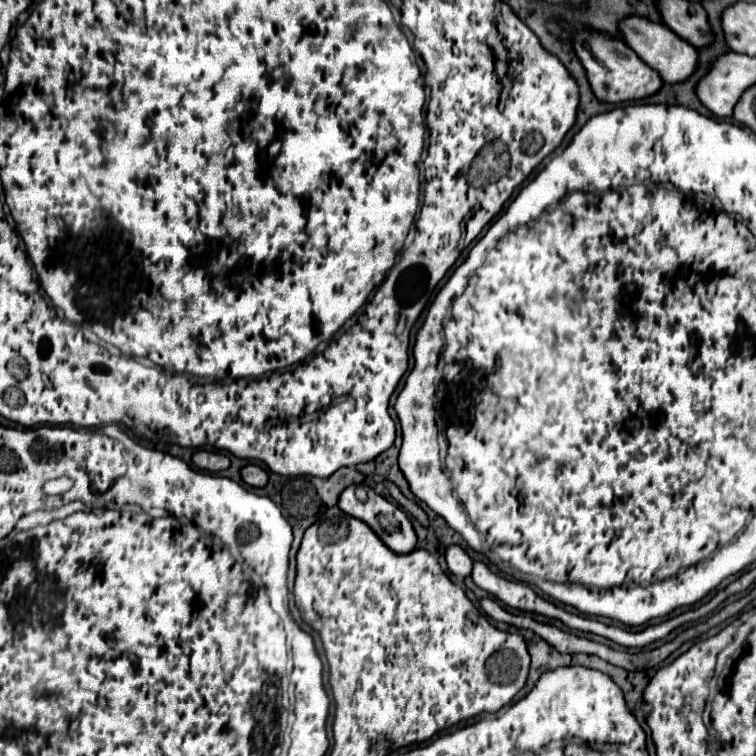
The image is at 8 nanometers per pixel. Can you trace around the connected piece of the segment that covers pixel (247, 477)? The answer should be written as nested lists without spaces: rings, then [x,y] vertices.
[[[248,464],[248,466],[244,466],[244,468],[240,470],[240,474],[242,474],[242,480],[244,480],[248,486],[262,488],[262,486],[266,486],[266,482],[268,482],[268,474],[266,474],[266,470],[262,470],[262,468],[256,466],[256,464]]]

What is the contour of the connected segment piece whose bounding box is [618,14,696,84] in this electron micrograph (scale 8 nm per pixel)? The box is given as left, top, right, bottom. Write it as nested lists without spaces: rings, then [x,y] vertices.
[[[636,14],[622,18],[618,24],[620,24],[622,40],[638,54],[638,58],[642,62],[646,62],[650,68],[654,68],[664,82],[676,84],[676,82],[682,82],[684,78],[688,78],[694,72],[694,68],[696,68],[696,48],[692,44],[688,44],[686,40],[682,40],[678,34],[674,34],[668,26],[652,22],[648,18],[644,20],[642,16],[636,16]]]

